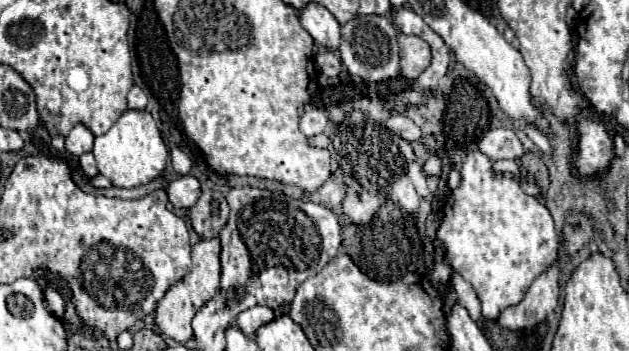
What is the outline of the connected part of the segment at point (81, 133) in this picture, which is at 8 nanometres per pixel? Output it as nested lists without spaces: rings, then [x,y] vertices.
[[[77,123],[77,125],[69,131],[69,135],[67,135],[65,149],[67,149],[69,155],[79,157],[79,155],[83,155],[83,153],[87,153],[87,151],[93,149],[93,139],[95,139],[93,133],[91,133],[83,123]]]

